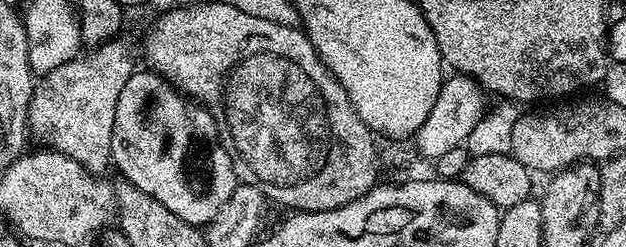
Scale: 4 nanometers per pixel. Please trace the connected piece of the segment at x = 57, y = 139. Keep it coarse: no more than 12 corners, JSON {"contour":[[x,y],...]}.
{"contour":[[111,40],[41,75],[28,130],[90,174],[111,169],[120,88]]}

